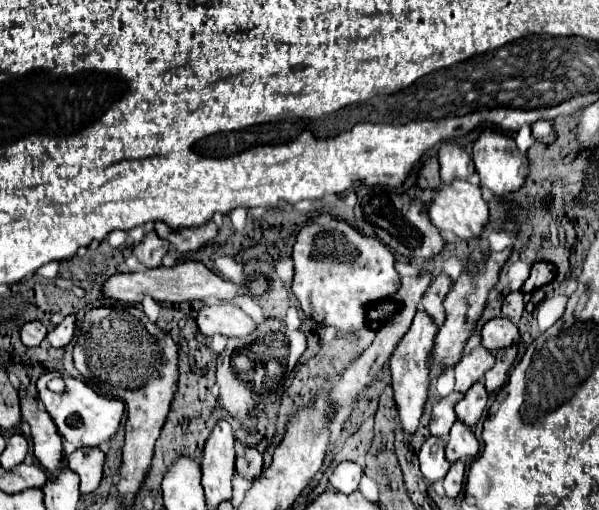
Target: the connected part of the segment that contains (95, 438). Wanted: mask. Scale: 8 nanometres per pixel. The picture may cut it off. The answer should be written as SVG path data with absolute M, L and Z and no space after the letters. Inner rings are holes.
M46 373L38 379L38 399L46 405L46 411L50 413L52 421L58 427L58 433L64 437L64 441L72 447L100 447L106 449L108 441L118 433L118 425L124 417L124 403L120 399L98 395L92 387L88 387L84 381L66 377L66 389L62 393L54 393L48 389L48 381L54 379L56 373Z

